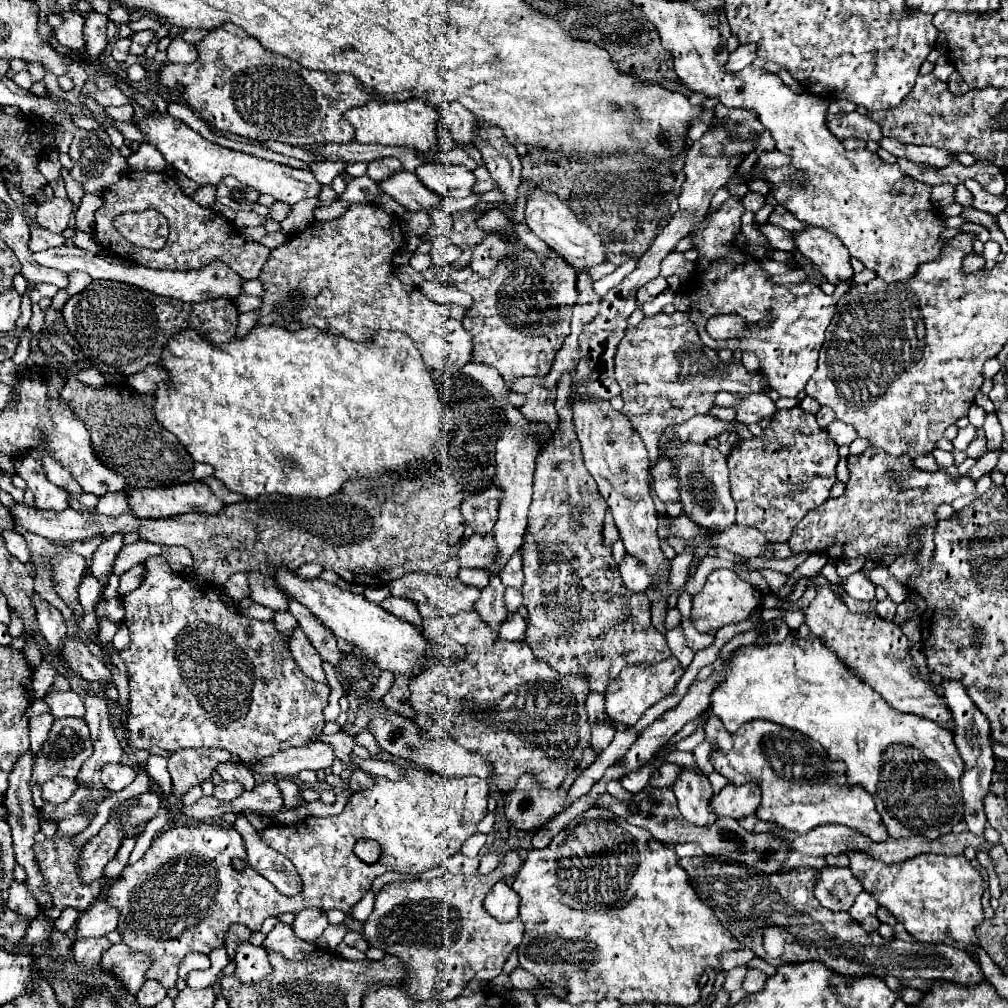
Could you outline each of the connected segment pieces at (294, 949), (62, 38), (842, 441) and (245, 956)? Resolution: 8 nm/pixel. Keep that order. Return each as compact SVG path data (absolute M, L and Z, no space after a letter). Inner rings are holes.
M277 922L275 928L267 934L263 948L271 948L273 952L281 952L287 960L301 960L303 956L313 952L317 948L317 944L301 940L299 936L295 936L295 932L289 924Z
M63 12L61 18L63 18L61 26L53 28L53 36L57 38L57 42L73 50L83 50L85 48L83 16L79 16L77 12Z
M833 420L833 422L829 424L827 432L829 432L829 436L835 440L837 446L849 446L849 444L857 438L857 430L855 430L853 426L841 422L841 420Z
M251 942L239 944L237 954L235 954L235 962L237 962L235 976L239 980L243 980L245 984L255 984L271 972L267 952L263 948L253 946Z

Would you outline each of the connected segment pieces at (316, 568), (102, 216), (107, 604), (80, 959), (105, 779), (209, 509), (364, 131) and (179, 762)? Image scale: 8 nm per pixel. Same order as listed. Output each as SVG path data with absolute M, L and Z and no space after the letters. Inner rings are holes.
M303 564L301 568L297 568L297 574L301 578L319 578L321 572L323 572L321 564Z
M125 172L121 180L103 192L103 206L95 212L95 240L103 246L103 250L123 256L125 260L133 260L139 266L157 268L157 270L195 270L203 268L213 260L225 262L233 268L243 280L257 278L261 274L263 264L269 260L269 248L257 242L247 242L223 216L215 214L211 208L203 208L195 204L189 196L185 196L179 184L163 174L163 172ZM153 208L161 212L171 226L165 248L161 250L145 250L133 246L125 240L115 228L113 218L121 212L139 212Z
M105 600L105 602L99 602L97 604L97 616L109 616L113 622L121 622L123 616L125 616L125 610L123 610L123 604L121 600Z
M89 938L89 940L81 940L75 942L73 946L73 958L79 964L79 972L87 972L89 968L97 966L103 952L111 946L111 942L107 938Z
M105 764L103 766L103 776L101 776L101 782L105 784L107 790L111 792L119 792L123 790L125 786L129 786L133 780L135 780L135 770L129 768L129 766L123 766L123 764Z
M195 480L169 488L135 488L131 500L131 514L137 518L173 518L189 512L217 514L223 510L223 502L211 488Z
M409 98L403 102L369 102L347 110L345 120L355 128L355 140L361 144L411 146L421 152L431 152L437 146L439 114L423 98Z
M219 748L179 749L169 756L173 788L185 794L191 786L203 784L219 762L231 760L231 754Z

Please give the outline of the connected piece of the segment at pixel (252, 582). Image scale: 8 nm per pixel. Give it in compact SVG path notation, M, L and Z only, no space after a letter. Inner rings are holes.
M257 570L247 572L247 582L249 582L249 590L251 590L251 600L267 606L275 612L287 612L289 610L289 602L285 600L285 594L277 588L275 580L271 576L265 576Z

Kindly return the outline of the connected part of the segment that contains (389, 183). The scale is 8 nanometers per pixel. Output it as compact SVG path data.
M401 170L401 172L393 174L391 178L379 182L379 188L411 212L441 208L441 196L437 196L433 190L425 188L417 180L417 176L407 170Z

